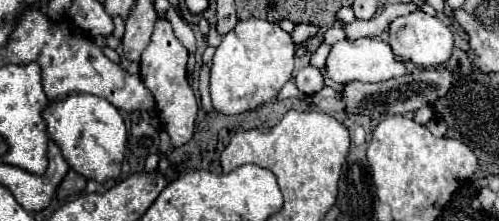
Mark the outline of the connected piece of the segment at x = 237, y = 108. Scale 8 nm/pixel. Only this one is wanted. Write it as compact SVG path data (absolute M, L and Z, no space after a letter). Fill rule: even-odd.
M259 18L237 22L237 26L223 36L211 64L211 100L221 114L233 116L255 110L277 98L279 90L291 80L295 68L295 44L287 32L275 24Z

